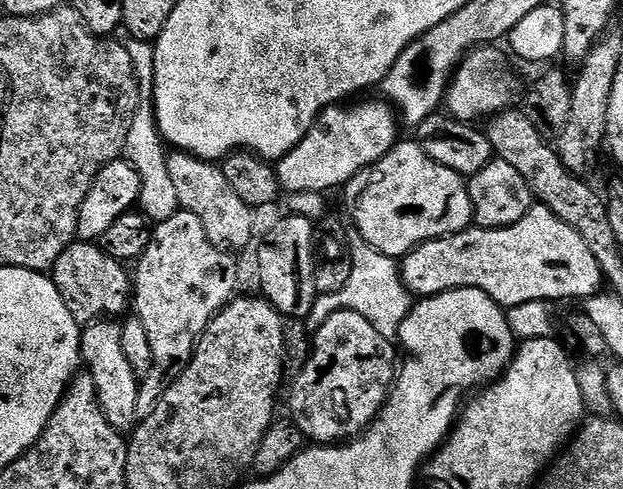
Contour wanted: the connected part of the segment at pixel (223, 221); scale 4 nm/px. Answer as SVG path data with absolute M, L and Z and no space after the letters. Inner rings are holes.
M181 151L171 152L167 156L166 163L168 165L168 175L172 179L172 184L176 186L179 206L185 212L196 215L200 219L200 223L204 227L204 235L208 235L210 242L216 248L227 251L244 248L249 243L250 236L254 233L254 225L250 222L252 209L251 206L244 203L244 199L240 199L240 195L236 195L236 191L232 191L228 179L224 179L221 168L217 164Z

